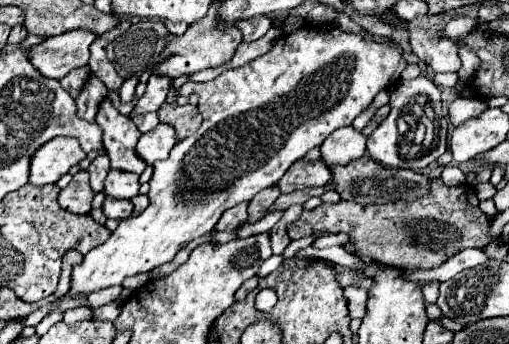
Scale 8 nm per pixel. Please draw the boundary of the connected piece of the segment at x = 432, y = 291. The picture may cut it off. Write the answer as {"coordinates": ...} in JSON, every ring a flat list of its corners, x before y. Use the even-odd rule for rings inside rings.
{"coordinates":[[429,281,429,283,425,283,423,285,423,299,425,299,425,303,435,303,437,301,437,297,439,297,439,285,441,285,441,281]]}

